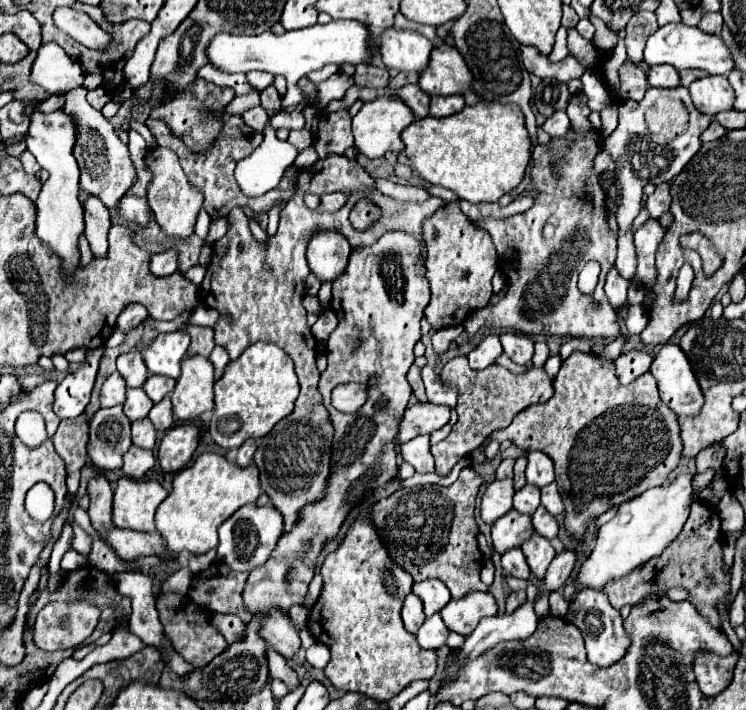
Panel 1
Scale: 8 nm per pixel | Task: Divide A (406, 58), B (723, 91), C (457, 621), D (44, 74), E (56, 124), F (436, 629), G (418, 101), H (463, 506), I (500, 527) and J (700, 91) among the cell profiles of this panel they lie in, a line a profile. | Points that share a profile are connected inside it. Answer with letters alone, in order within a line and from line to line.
A
B J
C
D
E
F
G
H
I

